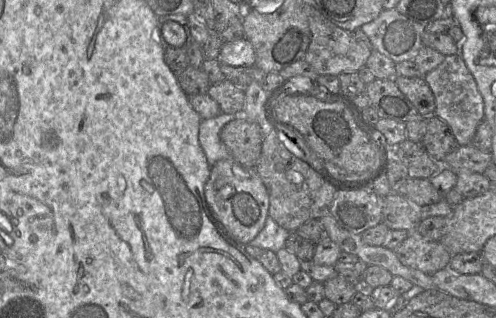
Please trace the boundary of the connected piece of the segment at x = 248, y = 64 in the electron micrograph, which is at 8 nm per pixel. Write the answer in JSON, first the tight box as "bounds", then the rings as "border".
{"bounds":[216,38,255,76],"border":[[[245,38],[225,42],[216,58],[231,68],[230,75],[235,76],[248,71],[255,65],[255,52],[252,44]]]}

